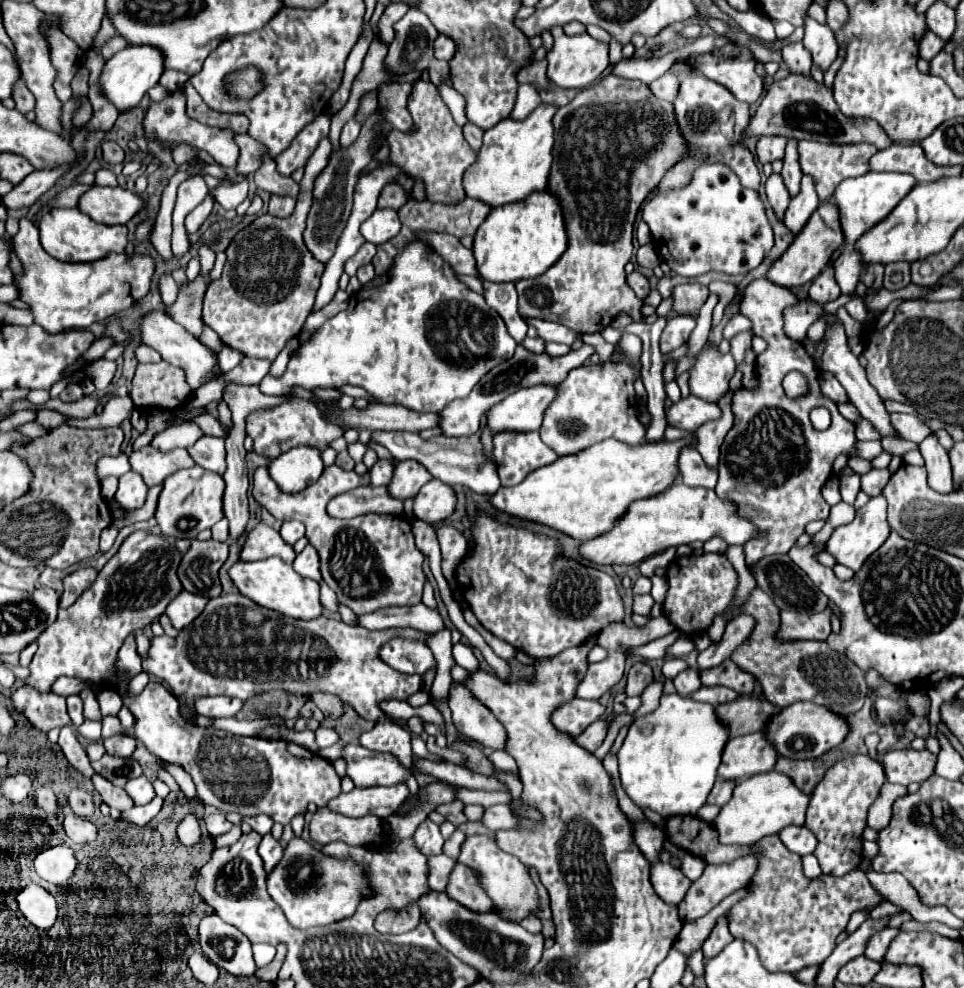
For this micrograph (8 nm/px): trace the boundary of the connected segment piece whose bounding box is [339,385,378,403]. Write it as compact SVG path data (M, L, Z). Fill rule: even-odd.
M345 385L341 387L339 391L344 395L348 395L353 398L366 398L370 403L378 403L378 401L373 396L371 396L365 389L358 386Z

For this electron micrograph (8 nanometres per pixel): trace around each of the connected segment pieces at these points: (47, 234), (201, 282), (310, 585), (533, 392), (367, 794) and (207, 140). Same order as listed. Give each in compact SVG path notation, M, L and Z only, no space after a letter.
M57 207L45 213L39 221L41 231L41 247L57 261L69 261L69 263L85 263L85 261L97 261L107 257L109 253L123 253L129 239L127 239L127 227L121 225L99 225L91 221L85 213L79 209L65 209Z
M215 253L213 269L207 275L197 275L193 281L185 281L179 287L177 301L173 305L165 305L165 313L181 325L191 325L191 335L195 335L195 337L201 337L201 333L203 333L201 309L203 309L205 287L221 275L223 261L225 261L225 255Z
M269 557L265 561L255 561L255 563L237 561L229 569L229 577L233 579L241 595L249 597L251 601L255 601L265 609L285 613L297 619L313 619L319 617L323 611L323 605L319 601L319 583L301 577L299 573L295 573L291 565L283 563L279 557Z
M533 385L517 389L501 405L489 409L487 425L497 431L537 431L543 421L545 409L557 395L555 385Z
M397 783L391 787L373 787L373 789L353 789L351 793L341 793L333 801L329 801L329 809L347 817L365 817L377 813L377 817L385 819L393 815L409 797L409 789L405 783Z
M173 91L169 93L163 101L159 103L151 103L145 117L143 117L143 131L145 131L145 139L151 143L159 143L161 147L167 147L173 151L173 147L187 143L193 145L201 151L207 151L219 165L233 169L237 165L239 159L239 147L235 145L235 133L231 129L219 129L219 127L209 127L209 125L201 125L193 119L187 117L185 113L185 93L183 91Z

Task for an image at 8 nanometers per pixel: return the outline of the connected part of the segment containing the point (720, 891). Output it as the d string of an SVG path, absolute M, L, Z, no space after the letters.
M747 855L727 865L707 865L703 875L691 883L687 895L677 905L681 921L695 921L719 905L727 895L743 889L757 871L757 857Z

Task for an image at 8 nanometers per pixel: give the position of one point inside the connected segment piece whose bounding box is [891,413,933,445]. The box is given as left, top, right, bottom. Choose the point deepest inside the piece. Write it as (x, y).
(910, 427)

